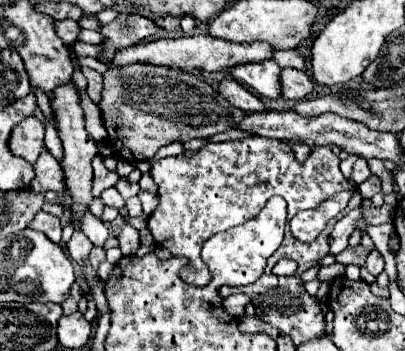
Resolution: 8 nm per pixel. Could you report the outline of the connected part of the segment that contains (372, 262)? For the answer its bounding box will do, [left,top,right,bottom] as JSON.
[365,249,385,277]

